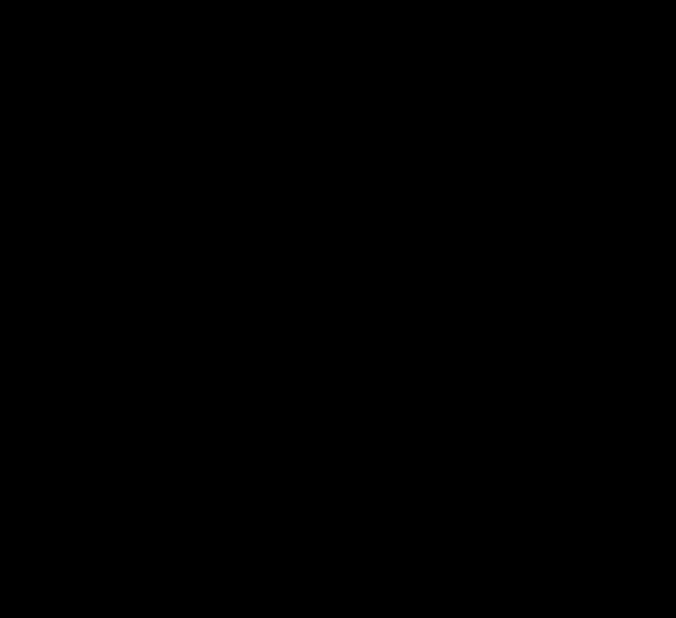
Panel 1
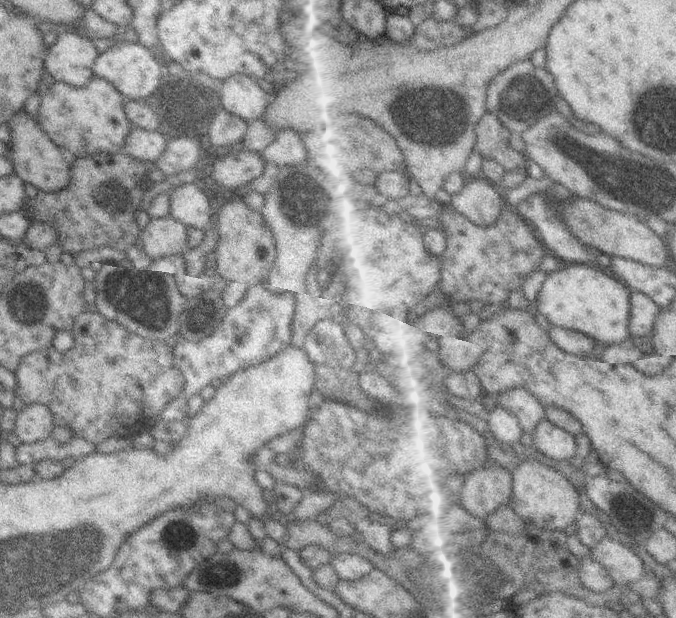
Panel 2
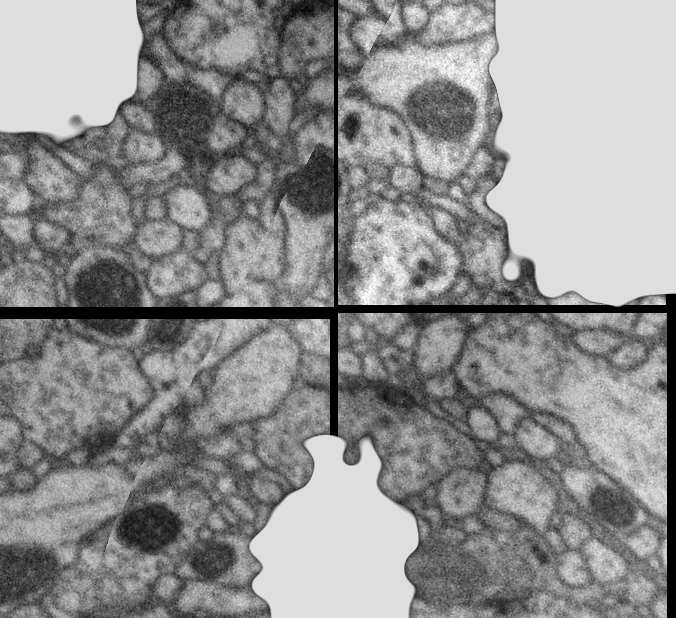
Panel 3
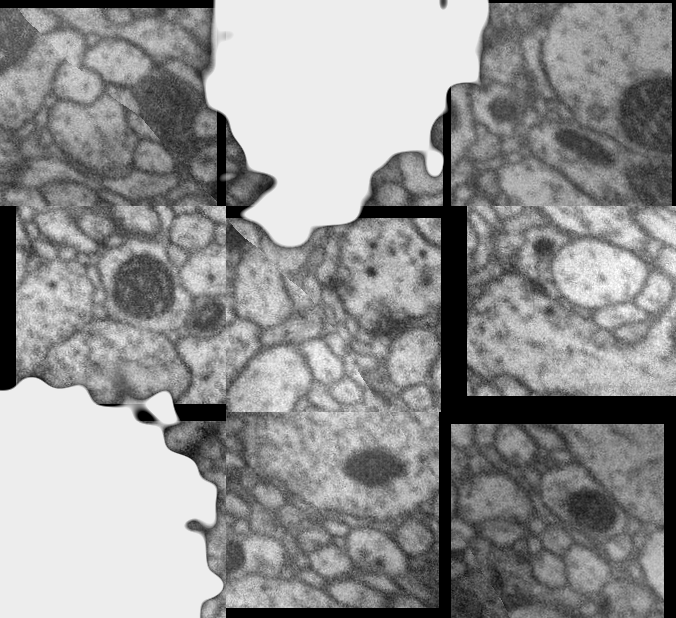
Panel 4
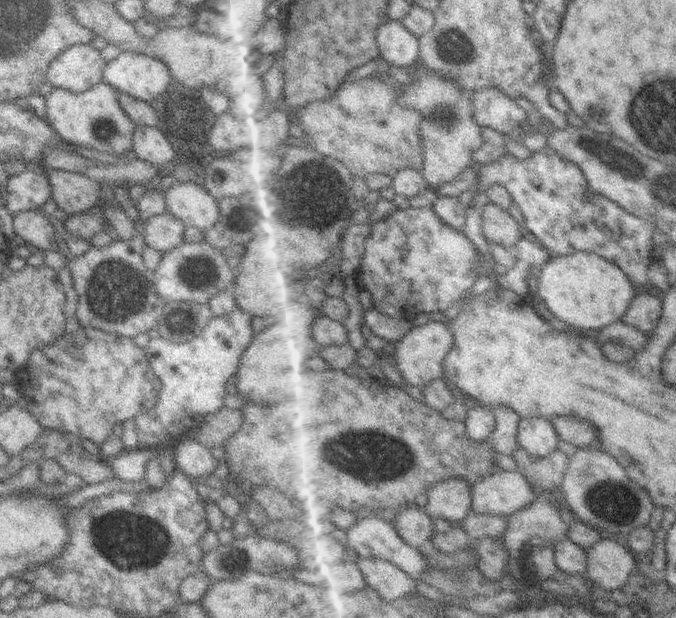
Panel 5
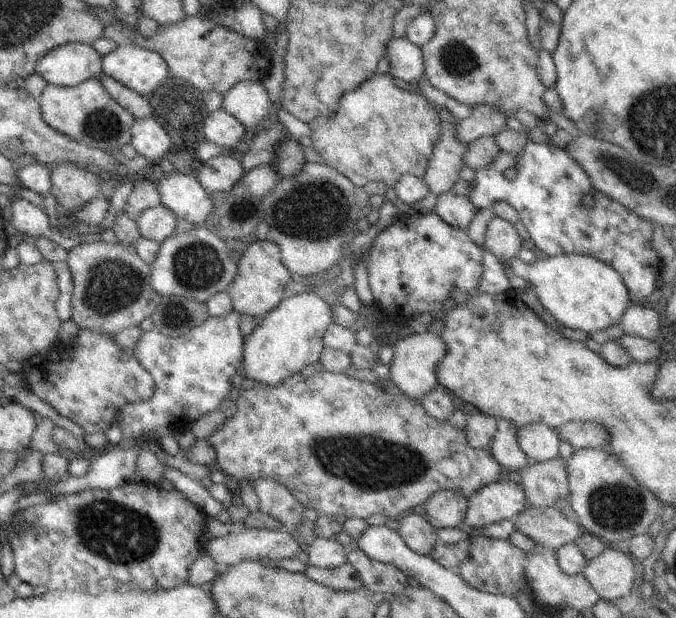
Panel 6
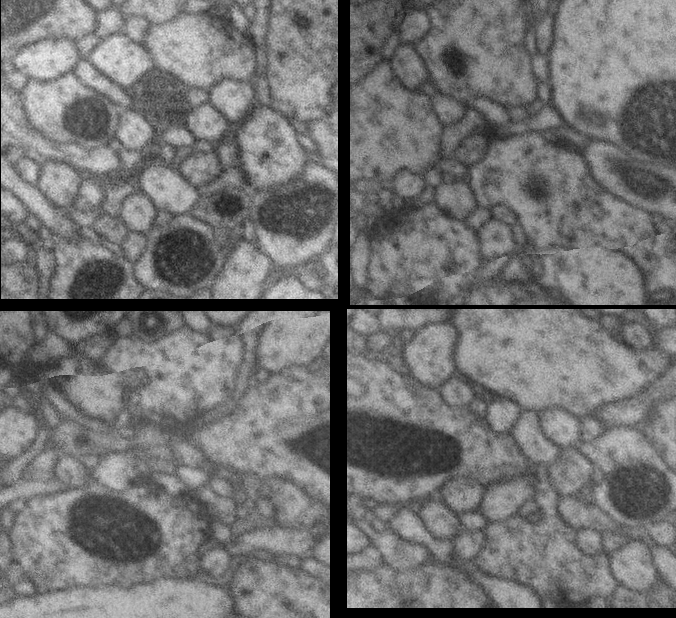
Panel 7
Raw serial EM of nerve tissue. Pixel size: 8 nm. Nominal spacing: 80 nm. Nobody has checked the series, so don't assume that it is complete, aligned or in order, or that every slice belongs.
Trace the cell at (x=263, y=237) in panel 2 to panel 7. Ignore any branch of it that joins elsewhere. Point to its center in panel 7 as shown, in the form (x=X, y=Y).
(x=243, y=281)

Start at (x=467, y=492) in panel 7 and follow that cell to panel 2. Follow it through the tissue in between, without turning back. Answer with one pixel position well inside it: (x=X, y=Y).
(x=488, y=490)

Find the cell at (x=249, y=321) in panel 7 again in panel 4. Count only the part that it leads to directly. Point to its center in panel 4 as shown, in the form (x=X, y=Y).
(x=266, y=392)

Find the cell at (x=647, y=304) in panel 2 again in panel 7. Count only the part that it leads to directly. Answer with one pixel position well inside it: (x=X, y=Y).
(x=662, y=313)

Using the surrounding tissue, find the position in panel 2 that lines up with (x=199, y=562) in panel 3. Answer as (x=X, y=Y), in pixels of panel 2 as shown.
(x=217, y=573)

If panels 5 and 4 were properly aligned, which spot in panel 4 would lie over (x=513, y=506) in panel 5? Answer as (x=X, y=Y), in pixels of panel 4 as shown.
(x=491, y=512)

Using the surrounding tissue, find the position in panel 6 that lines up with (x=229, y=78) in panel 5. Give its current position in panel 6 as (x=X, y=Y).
(x=224, y=71)

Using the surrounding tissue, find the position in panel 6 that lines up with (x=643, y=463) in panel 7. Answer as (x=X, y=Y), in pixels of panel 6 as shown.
(x=620, y=477)

